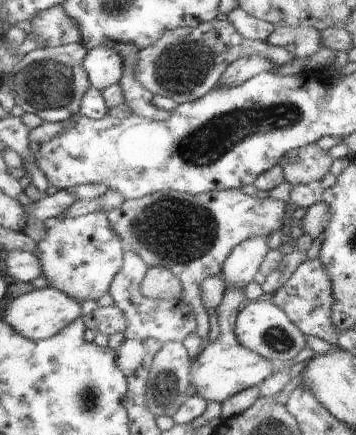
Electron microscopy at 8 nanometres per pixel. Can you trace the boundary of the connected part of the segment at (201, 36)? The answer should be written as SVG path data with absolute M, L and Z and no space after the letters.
M215 17L193 28L165 31L159 40L139 50L134 75L149 92L171 97L181 104L200 99L210 90L217 88L225 69L249 48L250 41L241 36L228 20Z

